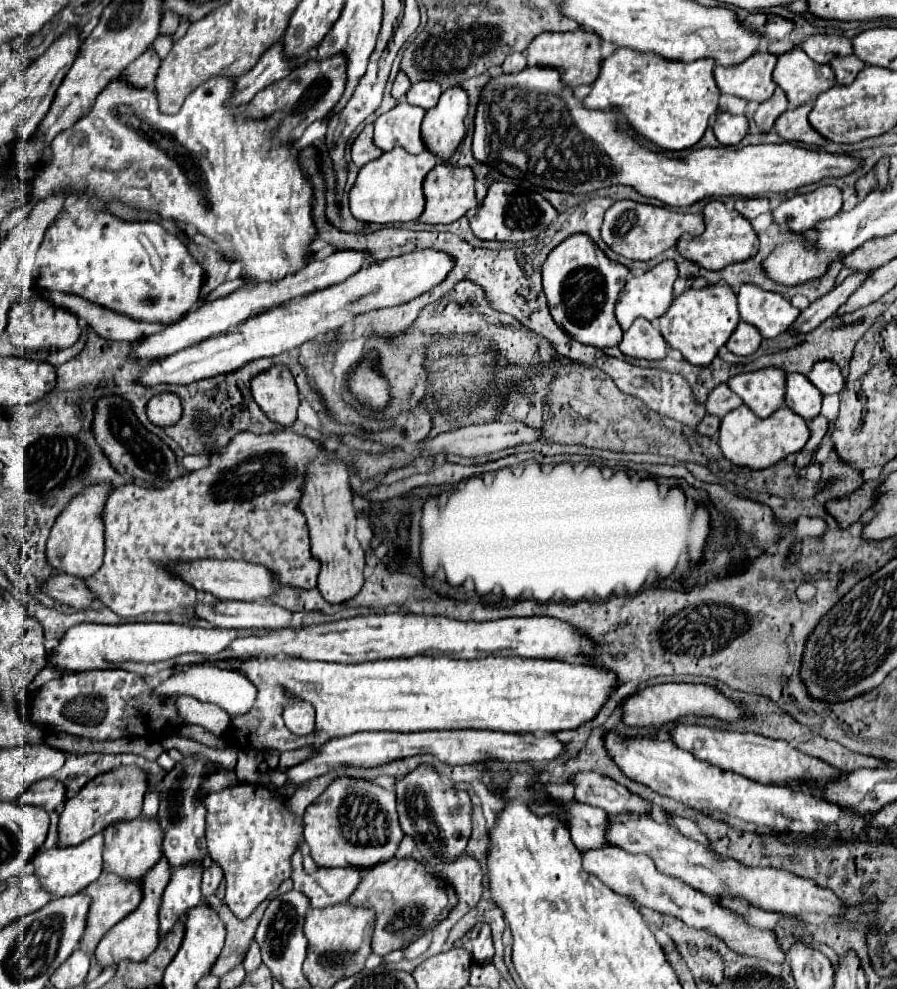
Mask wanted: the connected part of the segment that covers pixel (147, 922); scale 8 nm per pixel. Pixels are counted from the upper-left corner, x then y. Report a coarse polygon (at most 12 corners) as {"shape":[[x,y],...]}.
{"shape":[[171,869],[143,877],[143,901],[93,951],[101,967],[143,961],[157,949],[157,911]]}

